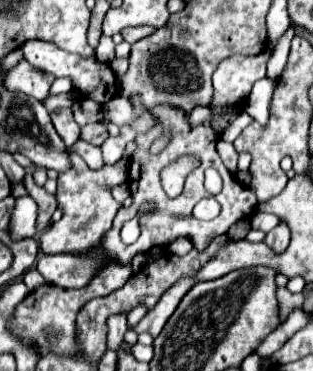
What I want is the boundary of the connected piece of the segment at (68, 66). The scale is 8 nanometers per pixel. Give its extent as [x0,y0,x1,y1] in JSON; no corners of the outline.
[20,41,118,105]

